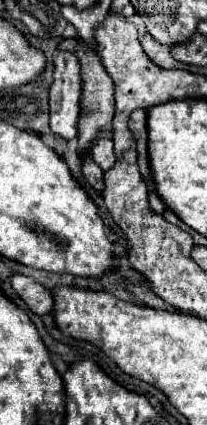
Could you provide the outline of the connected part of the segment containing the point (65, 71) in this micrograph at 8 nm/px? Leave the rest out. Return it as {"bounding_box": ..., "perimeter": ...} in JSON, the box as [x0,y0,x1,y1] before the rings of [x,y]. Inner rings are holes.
{"bounding_box":[50,51,80,139],"perimeter":[[[70,51],[54,53],[54,83],[50,87],[50,129],[58,137],[76,139],[76,121],[80,115],[80,63]]]}

